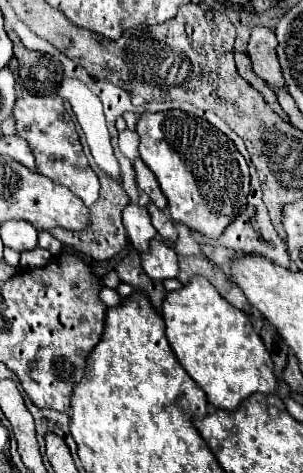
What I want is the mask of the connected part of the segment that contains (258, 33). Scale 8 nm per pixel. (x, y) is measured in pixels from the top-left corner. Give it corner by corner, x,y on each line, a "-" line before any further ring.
263,26
253,28
247,54
253,62
255,74
261,76
269,86
279,88
279,90
287,90
287,82
283,80
275,48
277,48
277,38
275,38
273,30
263,28

